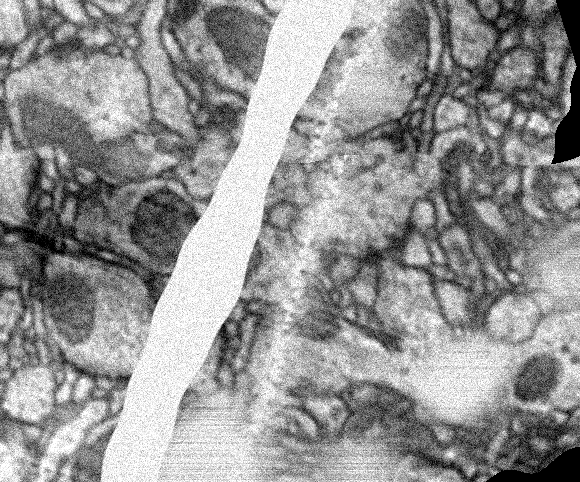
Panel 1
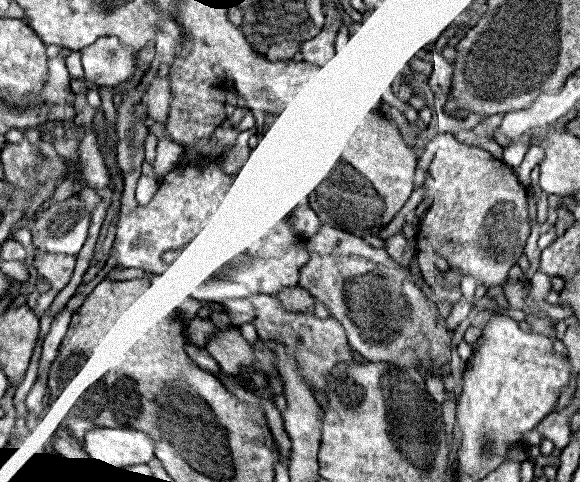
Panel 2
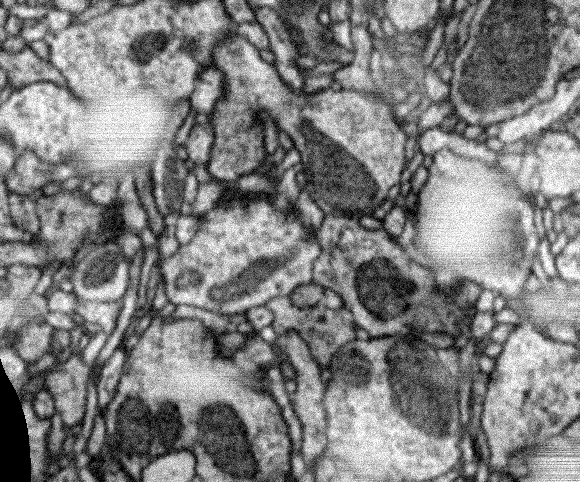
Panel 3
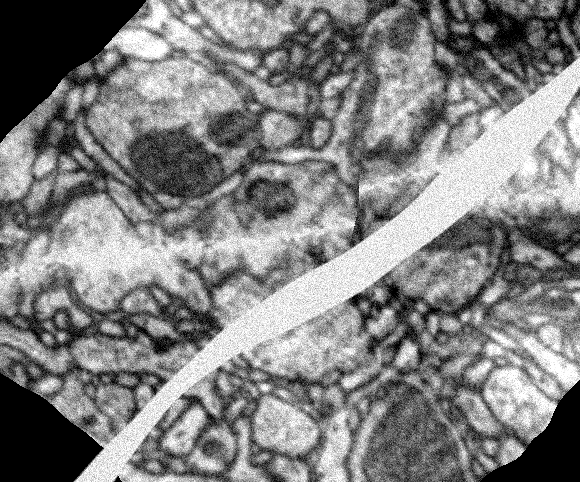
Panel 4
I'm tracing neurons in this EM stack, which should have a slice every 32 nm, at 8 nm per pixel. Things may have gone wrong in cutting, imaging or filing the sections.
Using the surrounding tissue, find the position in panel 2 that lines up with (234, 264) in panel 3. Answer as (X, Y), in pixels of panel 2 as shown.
(187, 228)

